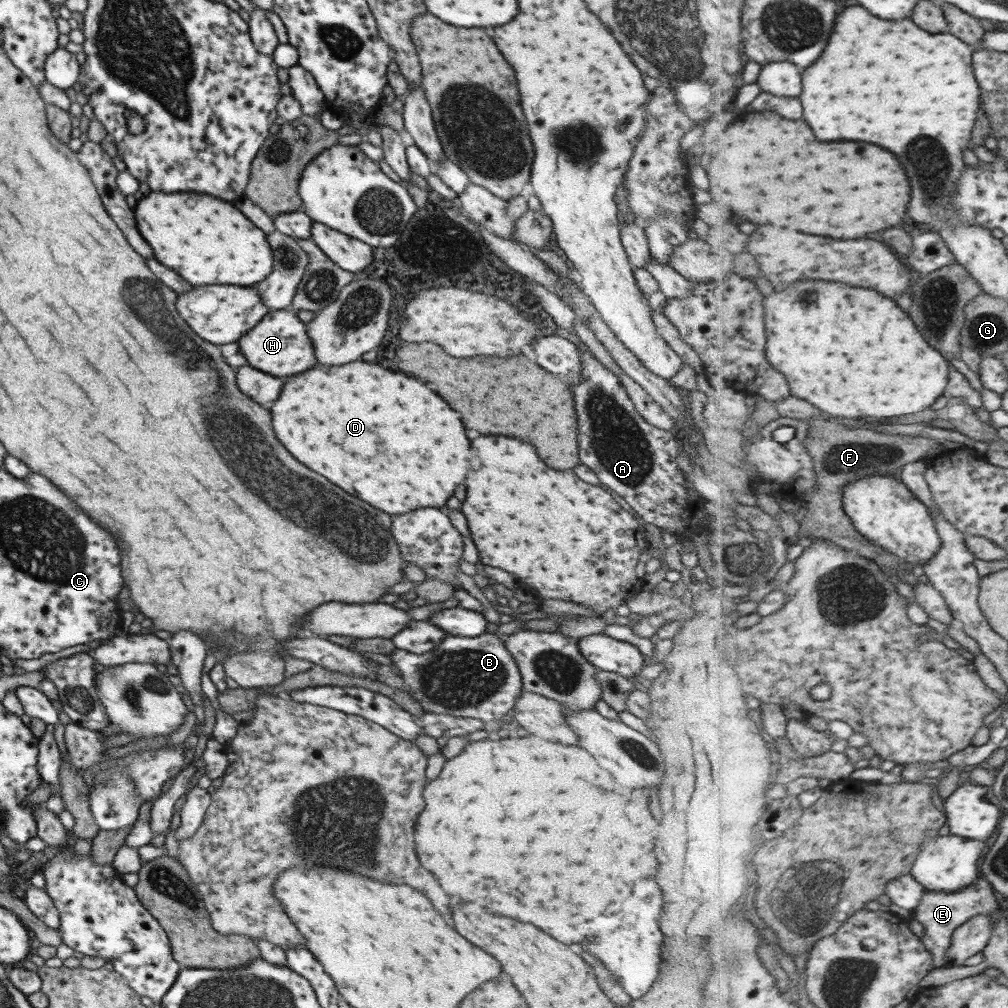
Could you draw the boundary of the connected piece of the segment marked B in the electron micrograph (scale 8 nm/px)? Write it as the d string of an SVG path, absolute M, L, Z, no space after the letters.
M495 633L477 637L448 635L434 650L413 654L396 649L390 656L402 675L401 684L417 700L424 712L444 713L456 717L478 718L484 722L501 719L520 698L523 682L517 663Z

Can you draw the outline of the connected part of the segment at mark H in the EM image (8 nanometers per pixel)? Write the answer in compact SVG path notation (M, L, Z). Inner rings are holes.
M286 308L270 311L264 317L238 340L240 352L250 366L266 370L272 376L294 376L316 364L314 346L306 334L306 324L298 317L297 310Z

